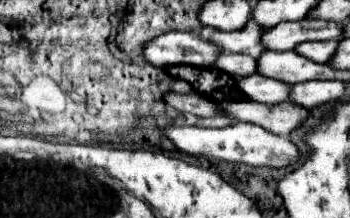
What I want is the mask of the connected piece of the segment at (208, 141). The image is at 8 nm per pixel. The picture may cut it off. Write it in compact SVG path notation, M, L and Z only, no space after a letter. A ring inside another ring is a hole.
M170 124L162 132L178 150L192 154L192 156L212 156L218 160L228 162L244 162L250 166L272 166L282 168L290 166L298 160L300 152L298 148L284 136L274 136L272 132L266 132L264 128L258 128L254 124L230 124L226 128L200 128L200 126L178 126Z

